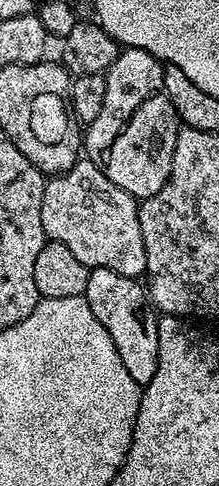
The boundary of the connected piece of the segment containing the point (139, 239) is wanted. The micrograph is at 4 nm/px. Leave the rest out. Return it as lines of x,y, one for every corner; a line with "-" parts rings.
79,159
66,173
51,176
44,187
40,219
47,238
64,243
86,268
116,271
116,275
141,278
146,272
144,235
140,235
139,202
116,187
95,161

